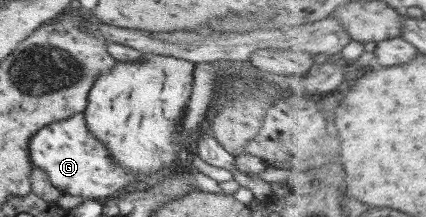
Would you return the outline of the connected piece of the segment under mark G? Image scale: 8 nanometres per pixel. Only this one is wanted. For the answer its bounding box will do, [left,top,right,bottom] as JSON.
[28,113,132,199]

